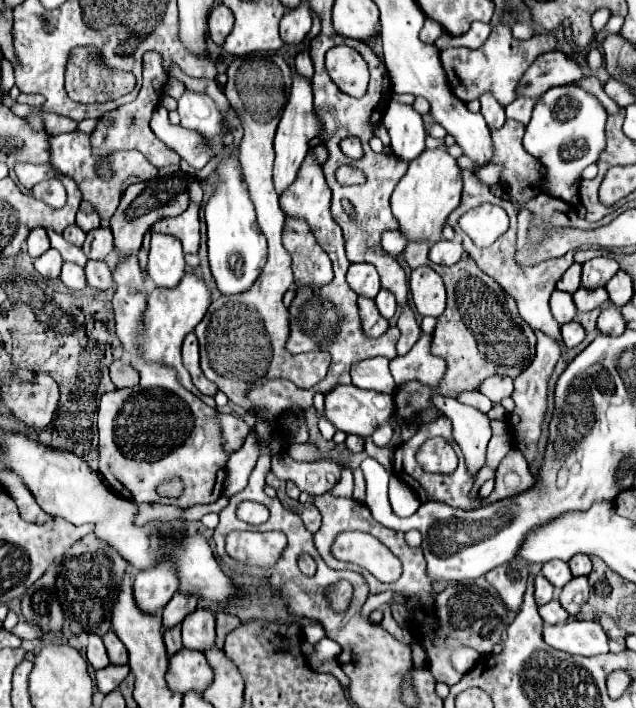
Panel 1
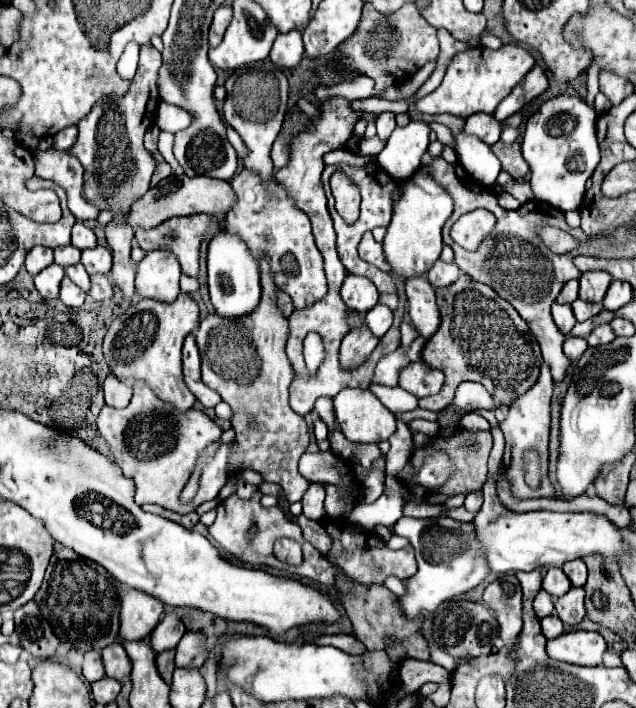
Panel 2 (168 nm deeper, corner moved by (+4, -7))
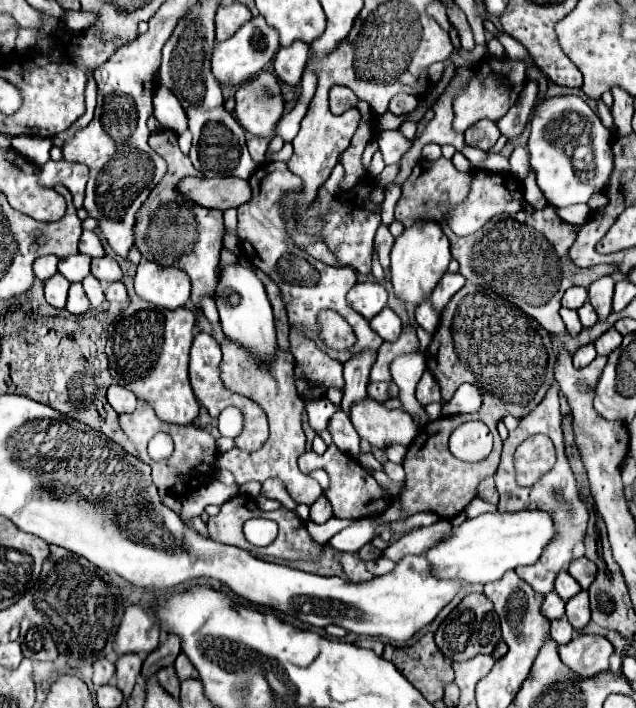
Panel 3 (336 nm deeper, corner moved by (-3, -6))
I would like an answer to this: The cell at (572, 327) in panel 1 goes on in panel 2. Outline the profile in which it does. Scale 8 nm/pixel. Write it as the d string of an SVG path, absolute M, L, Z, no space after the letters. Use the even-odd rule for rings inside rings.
M569 334L563 342L563 352L569 360L577 360L585 350L587 350L587 340L585 338L577 338L577 336Z

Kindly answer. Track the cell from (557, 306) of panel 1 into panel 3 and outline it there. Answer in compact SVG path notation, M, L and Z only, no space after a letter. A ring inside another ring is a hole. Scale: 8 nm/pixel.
M560 309L560 315L562 315L562 321L566 325L566 331L576 337L580 331L582 331L582 325L580 325L580 319L578 319L578 313L572 311L572 309Z

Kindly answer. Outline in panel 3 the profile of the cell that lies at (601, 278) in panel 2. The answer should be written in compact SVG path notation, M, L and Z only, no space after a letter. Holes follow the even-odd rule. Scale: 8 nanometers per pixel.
M600 277L596 283L592 283L588 287L588 301L592 303L594 311L598 313L598 319L604 321L608 319L608 315L612 313L612 295L614 295L614 279L608 277Z

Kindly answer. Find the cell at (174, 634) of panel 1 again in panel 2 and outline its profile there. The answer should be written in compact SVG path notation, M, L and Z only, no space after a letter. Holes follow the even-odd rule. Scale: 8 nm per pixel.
M163 650L157 654L157 668L159 668L159 674L161 678L169 684L171 680L171 674L175 670L175 650Z

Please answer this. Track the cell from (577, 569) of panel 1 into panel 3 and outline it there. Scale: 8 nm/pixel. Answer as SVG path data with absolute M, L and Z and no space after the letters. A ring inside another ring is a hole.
M580 557L568 565L568 573L580 583L582 589L588 589L596 577L596 565L590 559Z

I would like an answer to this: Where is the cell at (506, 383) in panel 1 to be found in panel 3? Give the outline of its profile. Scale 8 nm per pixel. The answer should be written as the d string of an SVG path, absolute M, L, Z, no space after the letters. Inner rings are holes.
M460 385L454 393L452 401L442 405L442 415L456 415L456 413L476 413L482 405L480 391L476 385Z

